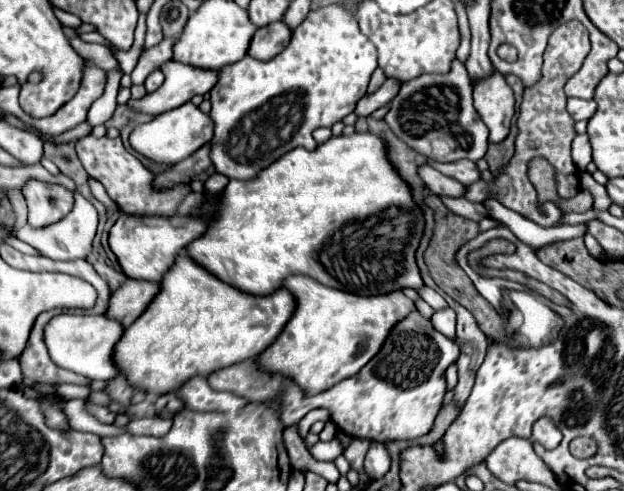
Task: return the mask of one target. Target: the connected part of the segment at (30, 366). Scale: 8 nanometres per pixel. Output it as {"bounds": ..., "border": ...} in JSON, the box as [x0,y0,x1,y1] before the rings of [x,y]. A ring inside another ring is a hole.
{"bounds":[21,308,89,386],"border":[[[53,308],[43,312],[29,334],[27,348],[21,354],[21,368],[23,368],[23,384],[31,386],[33,382],[45,382],[45,384],[57,384],[57,382],[71,382],[71,384],[89,384],[89,378],[79,376],[75,372],[63,370],[53,364],[53,360],[47,354],[45,342],[43,342],[43,326],[57,314],[63,314],[63,308]]]}

